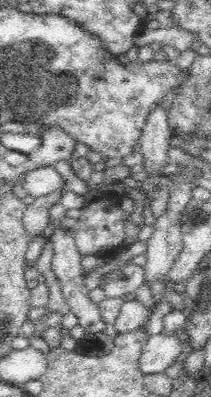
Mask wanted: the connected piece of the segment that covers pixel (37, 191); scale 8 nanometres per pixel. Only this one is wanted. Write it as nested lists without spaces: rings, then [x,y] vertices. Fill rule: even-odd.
[[[47,166],[41,169],[30,171],[19,188],[22,195],[40,198],[52,193],[66,190],[66,183],[54,166]]]

